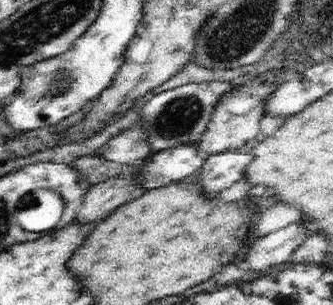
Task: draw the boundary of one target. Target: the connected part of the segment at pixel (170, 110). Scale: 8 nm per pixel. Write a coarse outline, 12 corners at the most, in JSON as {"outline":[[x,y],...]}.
{"outline":[[234,82],[153,95],[140,125],[152,154],[199,141]]}

